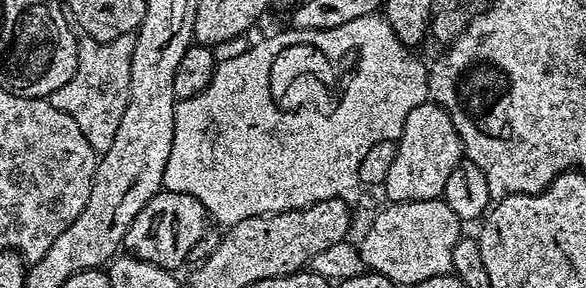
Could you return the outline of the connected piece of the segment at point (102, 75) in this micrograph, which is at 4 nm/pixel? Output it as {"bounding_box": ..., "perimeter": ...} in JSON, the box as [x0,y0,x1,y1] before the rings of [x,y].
{"bounding_box":[49,33,135,154],"perimeter":[[[126,33],[112,41],[95,41],[92,37],[84,36],[79,43],[77,71],[73,79],[50,95],[49,99],[57,111],[73,115],[77,127],[81,127],[81,135],[89,139],[96,154],[109,151],[117,139],[117,129],[121,127],[121,117],[125,115],[129,103],[134,46],[135,33]]]}

